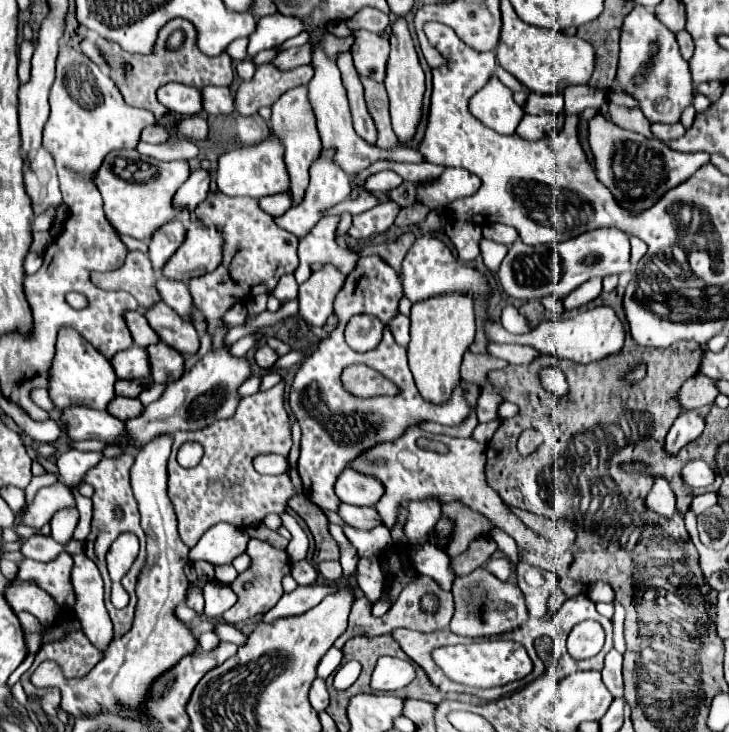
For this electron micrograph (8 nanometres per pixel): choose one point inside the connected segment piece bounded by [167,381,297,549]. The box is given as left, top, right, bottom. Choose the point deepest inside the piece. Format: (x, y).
(224, 488)

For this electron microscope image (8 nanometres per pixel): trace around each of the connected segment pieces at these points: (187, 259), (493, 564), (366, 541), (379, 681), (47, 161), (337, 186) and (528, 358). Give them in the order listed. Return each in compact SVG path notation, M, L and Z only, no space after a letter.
M195 217L189 223L187 239L179 251L163 267L163 275L175 281L189 281L193 277L207 275L215 271L221 259L223 235L217 229L203 227Z
M505 557L503 559L489 559L489 563L485 563L483 567L501 581L509 581L509 577L511 577L511 563Z
M347 525L347 527L343 527L343 531L345 531L347 539L353 541L359 557L377 557L387 547L393 545L389 529L385 525L379 525L379 527L371 529L371 531L355 531L353 527Z
M379 657L371 675L371 689L375 691L397 691L415 679L415 667L409 661L395 657Z
M39 149L31 161L31 169L25 173L25 187L33 197L35 215L43 213L51 205L61 203L61 191L55 175L55 163L51 163L51 155Z
M319 155L319 159L313 163L311 167L311 183L309 183L309 189L307 189L307 195L303 199L303 203L297 205L297 209L289 209L285 215L277 217L275 221L279 223L281 229L293 233L295 237L305 237L315 225L317 221L323 217L323 213L331 207L335 207L337 203L345 201L351 193L351 187L349 187L349 179L347 175L343 175L343 171L339 171L339 167L335 167L335 163L327 161L327 155Z
M489 343L487 351L495 357L505 359L507 363L531 363L533 359L539 357L539 351L533 347L525 345L499 345L499 343Z

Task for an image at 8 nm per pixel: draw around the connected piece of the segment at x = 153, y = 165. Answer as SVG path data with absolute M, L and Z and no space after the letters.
M111 151L95 177L95 183L103 195L105 215L109 223L121 233L135 239L151 239L153 233L173 219L189 221L191 213L187 209L173 207L175 191L189 179L189 163L187 161L155 161L141 153L133 151Z

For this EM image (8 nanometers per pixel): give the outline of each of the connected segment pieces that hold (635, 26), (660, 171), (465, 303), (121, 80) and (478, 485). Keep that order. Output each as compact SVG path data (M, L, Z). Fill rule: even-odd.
M635 7L623 23L621 55L615 81L613 91L631 95L649 121L679 121L683 109L689 107L695 97L689 63L681 57L675 35L655 17L655 13L645 7Z
M605 117L601 121L601 127L591 127L589 121L589 143L595 155L595 171L599 181L603 181L615 199L619 199L619 203L623 203L623 207L629 211L639 213L651 207L665 191L681 185L699 167L709 163L707 153L679 153L669 149L659 139L621 129Z
M443 295L439 299L427 299L415 303L411 309L411 343L409 367L421 397L433 405L441 405L451 399L451 393L461 381L459 367L463 355L475 339L475 313L467 295Z
M173 19L171 23L167 23L161 33L159 33L159 39L157 39L157 45L155 45L155 55L137 55L137 53L127 53L123 51L117 43L111 43L107 39L99 39L97 45L99 49L103 51L103 55L107 57L107 63L109 63L109 75L111 79L117 83L123 99L133 105L133 107L143 107L143 109L149 109L155 119L159 121L163 115L169 113L167 107L163 107L159 101L157 101L157 89L165 83L185 83L185 85L195 85L199 89L207 87L207 85L219 85L219 87L229 87L233 83L233 59L211 59L207 55L203 55L201 51L197 51L197 35L195 35L195 29L191 27L191 23L185 23L185 19ZM173 31L183 31L185 39L181 43L179 49L167 49L167 39Z
M411 429L407 435L399 437L395 443L381 443L379 447L373 447L373 451L365 451L355 463L351 463L353 469L361 473L369 473L377 477L385 485L385 495L377 501L375 509L383 517L385 525L391 529L395 519L397 519L397 509L407 501L417 501L425 497L439 497L443 503L451 503L455 499L461 499L465 505L471 509L481 511L489 521L495 523L495 527L503 529L507 535L511 535L521 553L523 551L535 551L549 555L549 541L535 535L529 527L525 527L503 503L503 499L487 485L485 481L485 445L473 441L473 439L453 439L445 435L431 435L421 429ZM419 437L429 437L437 439L447 445L447 453L435 453L435 451L425 451L417 447Z

